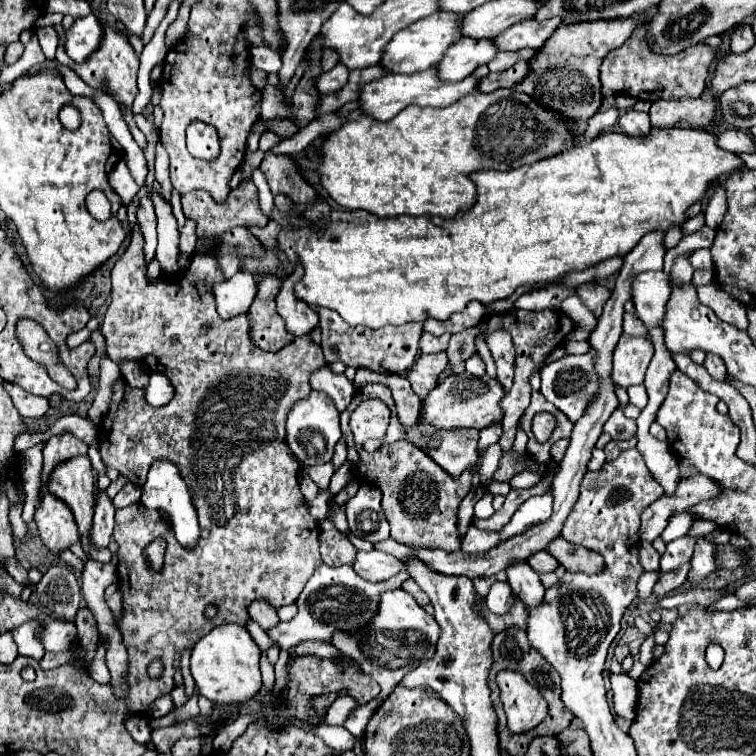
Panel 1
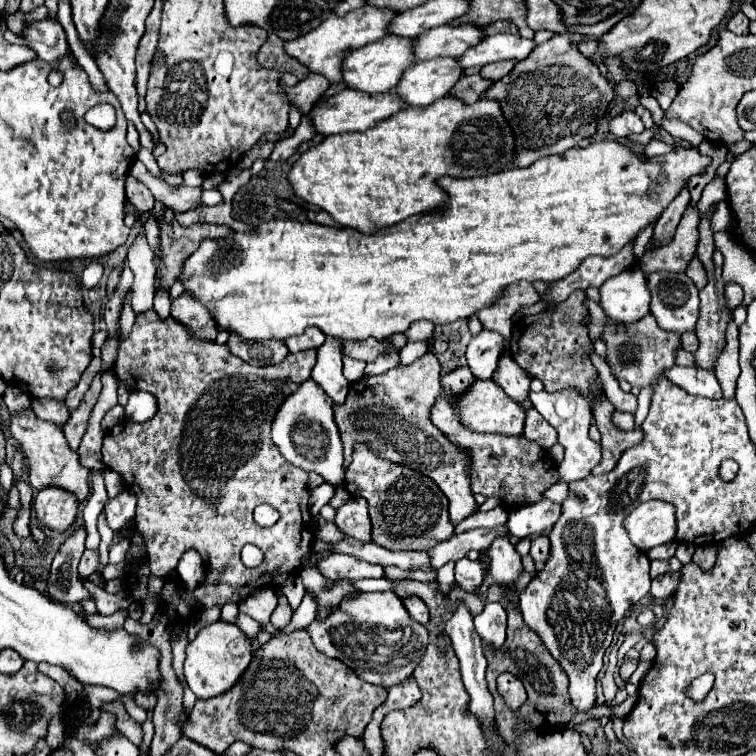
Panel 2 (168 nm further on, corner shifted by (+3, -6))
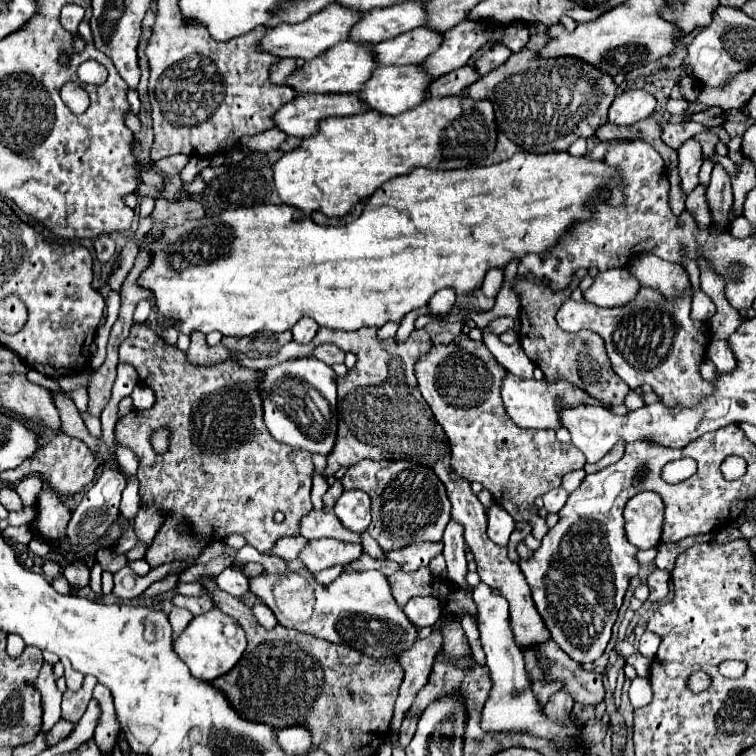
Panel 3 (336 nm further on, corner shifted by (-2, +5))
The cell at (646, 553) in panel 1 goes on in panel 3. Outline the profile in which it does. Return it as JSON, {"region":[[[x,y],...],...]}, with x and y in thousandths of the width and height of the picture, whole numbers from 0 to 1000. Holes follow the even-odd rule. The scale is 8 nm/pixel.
{"region":[[[943,705],[943,708],[919,708],[919,710],[906,710],[906,713],[901,713],[901,716],[896,716],[896,718],[872,718],[872,721],[869,721],[866,747],[869,747],[872,753],[888,758],[896,734],[901,734],[903,729],[909,729],[909,726],[911,726],[914,721],[919,721],[919,718],[933,718],[933,716],[938,716],[940,710],[946,710],[946,705]]]}

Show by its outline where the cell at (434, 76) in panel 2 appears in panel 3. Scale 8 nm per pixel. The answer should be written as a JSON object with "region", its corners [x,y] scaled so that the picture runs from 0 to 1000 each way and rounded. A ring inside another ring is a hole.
{"region":[[[533,86],[533,89],[499,89],[493,99],[485,104],[480,118],[475,118],[472,128],[483,136],[488,147],[499,147],[504,152],[528,152],[533,147],[546,144],[565,128],[565,112],[573,102],[567,102],[557,86]]]}

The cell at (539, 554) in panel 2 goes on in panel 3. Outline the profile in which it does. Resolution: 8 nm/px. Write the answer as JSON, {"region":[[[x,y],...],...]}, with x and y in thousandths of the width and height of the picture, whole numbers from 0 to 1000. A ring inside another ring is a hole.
{"region":[[[610,448],[604,454],[573,454],[573,462],[567,462],[552,480],[549,480],[549,499],[552,509],[557,515],[560,528],[570,538],[578,560],[586,565],[594,589],[597,589],[597,620],[618,634],[620,639],[631,636],[644,647],[655,665],[663,668],[681,689],[687,684],[705,697],[705,708],[710,713],[718,713],[721,705],[726,702],[721,687],[713,684],[708,660],[729,649],[731,644],[742,642],[742,634],[747,626],[771,620],[774,604],[761,594],[758,586],[742,586],[734,578],[734,570],[726,567],[687,567],[668,546],[665,541],[665,528],[663,528],[663,507],[665,507],[665,493],[671,493],[655,472],[649,472],[647,462],[634,451],[623,448]]]}

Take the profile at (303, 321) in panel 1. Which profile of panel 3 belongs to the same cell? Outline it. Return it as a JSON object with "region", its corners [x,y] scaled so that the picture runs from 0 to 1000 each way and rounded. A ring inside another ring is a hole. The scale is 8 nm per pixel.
{"region":[[[398,422],[385,438],[388,438],[388,451],[393,454],[409,454],[419,443],[422,430],[411,422]]]}

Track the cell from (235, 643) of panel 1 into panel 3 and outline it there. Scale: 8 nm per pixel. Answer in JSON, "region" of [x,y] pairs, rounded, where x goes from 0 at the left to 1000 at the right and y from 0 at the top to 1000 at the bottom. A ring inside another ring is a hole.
{"region":[[[279,806],[255,816],[250,827],[242,832],[242,837],[229,848],[229,858],[237,866],[237,872],[250,882],[253,893],[266,901],[284,901],[284,896],[303,890],[319,872],[324,856],[327,845],[319,827],[308,816],[292,811],[290,806]]]}

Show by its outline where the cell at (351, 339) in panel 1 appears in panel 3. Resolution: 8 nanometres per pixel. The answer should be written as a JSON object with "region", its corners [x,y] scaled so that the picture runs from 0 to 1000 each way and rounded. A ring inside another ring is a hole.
{"region":[[[583,382],[581,388],[575,388],[575,390],[570,393],[567,406],[570,406],[575,414],[589,414],[589,411],[597,411],[602,396],[604,396],[602,382]]]}

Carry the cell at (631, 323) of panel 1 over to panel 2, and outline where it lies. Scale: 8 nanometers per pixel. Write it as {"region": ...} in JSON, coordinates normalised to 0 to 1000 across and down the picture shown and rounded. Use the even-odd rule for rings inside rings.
{"region":[[[967,607],[958,608],[954,612],[951,627],[958,636],[966,636],[971,634],[976,623],[976,614]]]}

